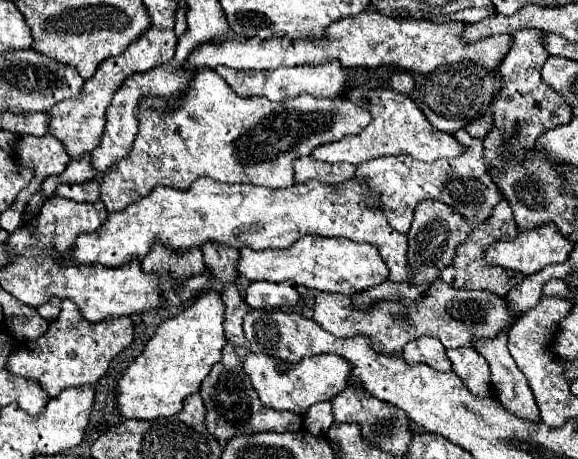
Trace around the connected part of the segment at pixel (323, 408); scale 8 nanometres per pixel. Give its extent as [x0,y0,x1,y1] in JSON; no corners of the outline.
[304,402,334,434]

